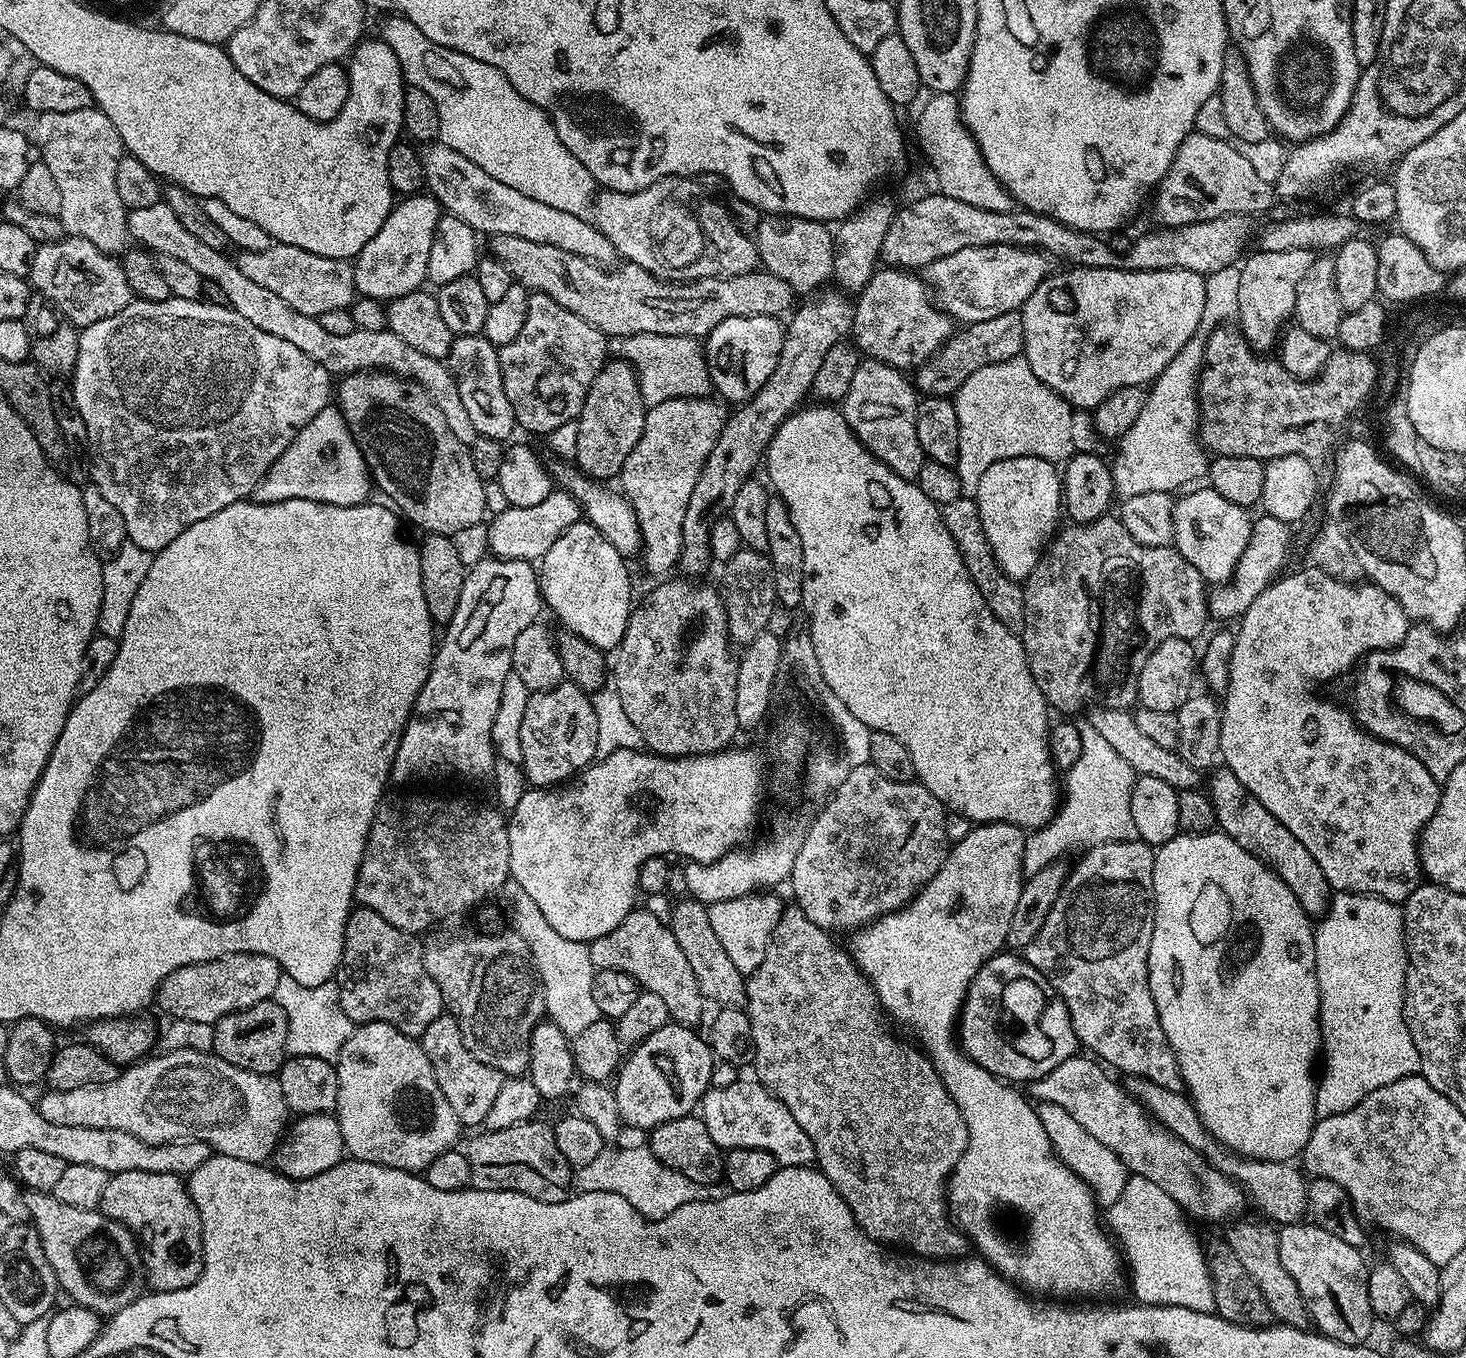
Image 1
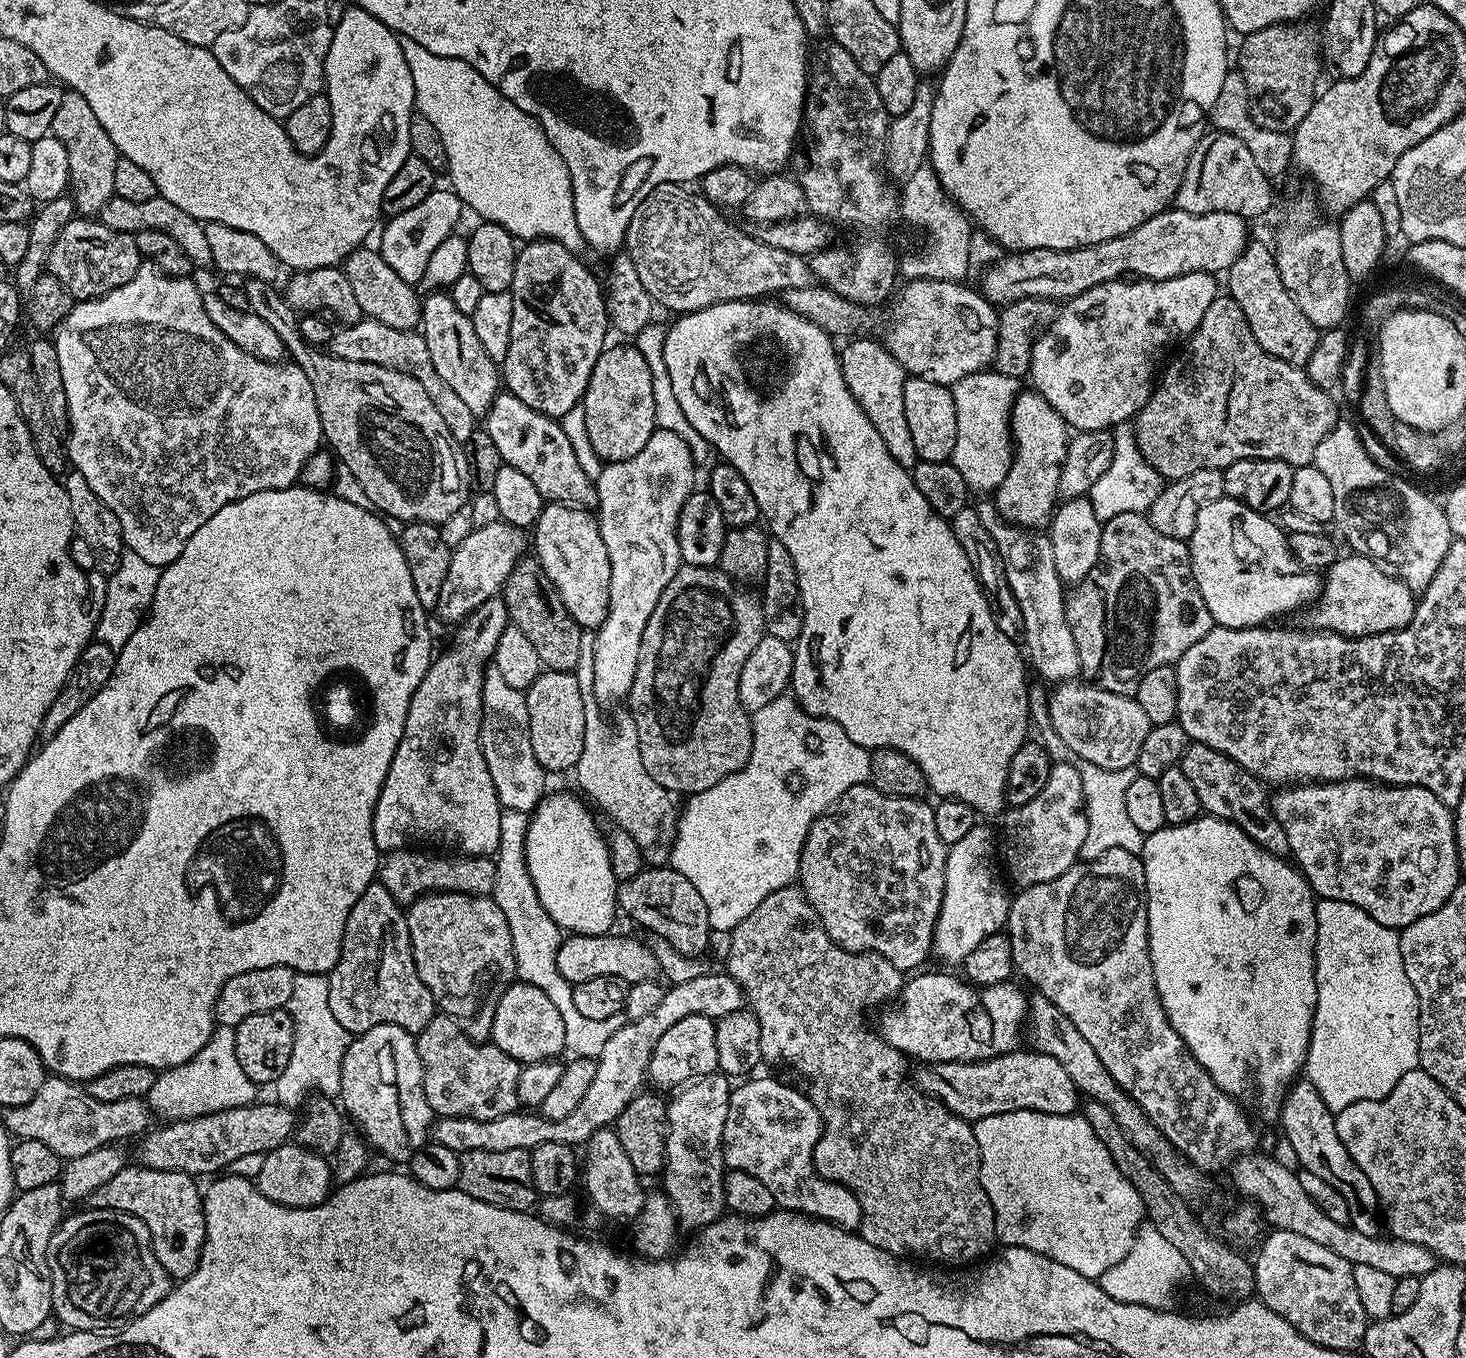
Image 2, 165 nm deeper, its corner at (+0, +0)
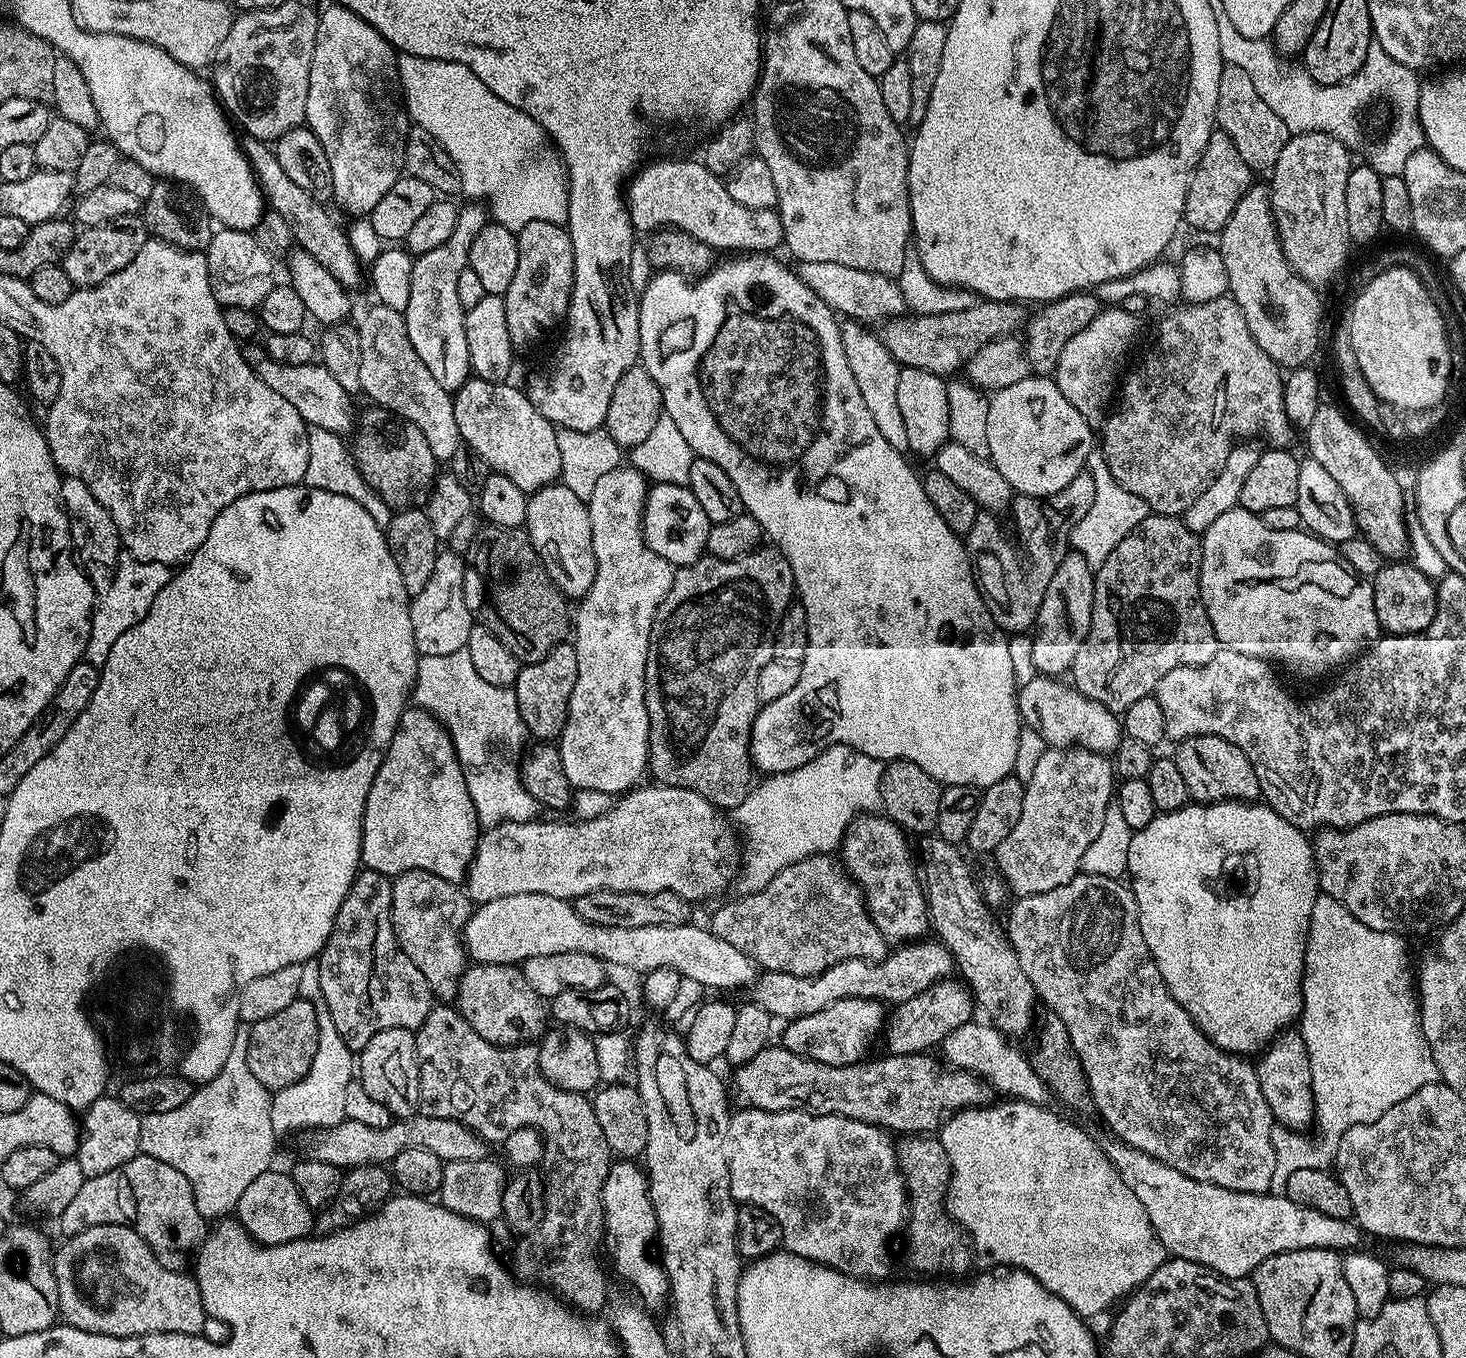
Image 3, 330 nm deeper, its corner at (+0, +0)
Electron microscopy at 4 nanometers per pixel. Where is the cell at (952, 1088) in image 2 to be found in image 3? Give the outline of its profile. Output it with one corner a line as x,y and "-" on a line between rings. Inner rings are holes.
769,1046
762,1050
762,1054
735,1069
736,1077
731,1084
734,1100
740,1108
845,1116
877,1124
879,1128
899,1134
936,1134
955,1112
993,1103
992,1087
981,1076
951,1067
937,1057
936,1061
932,1054
886,1054
882,1058
868,1058
859,1064
846,1066
826,1066
822,1062
790,1054
790,1050
782,1046

